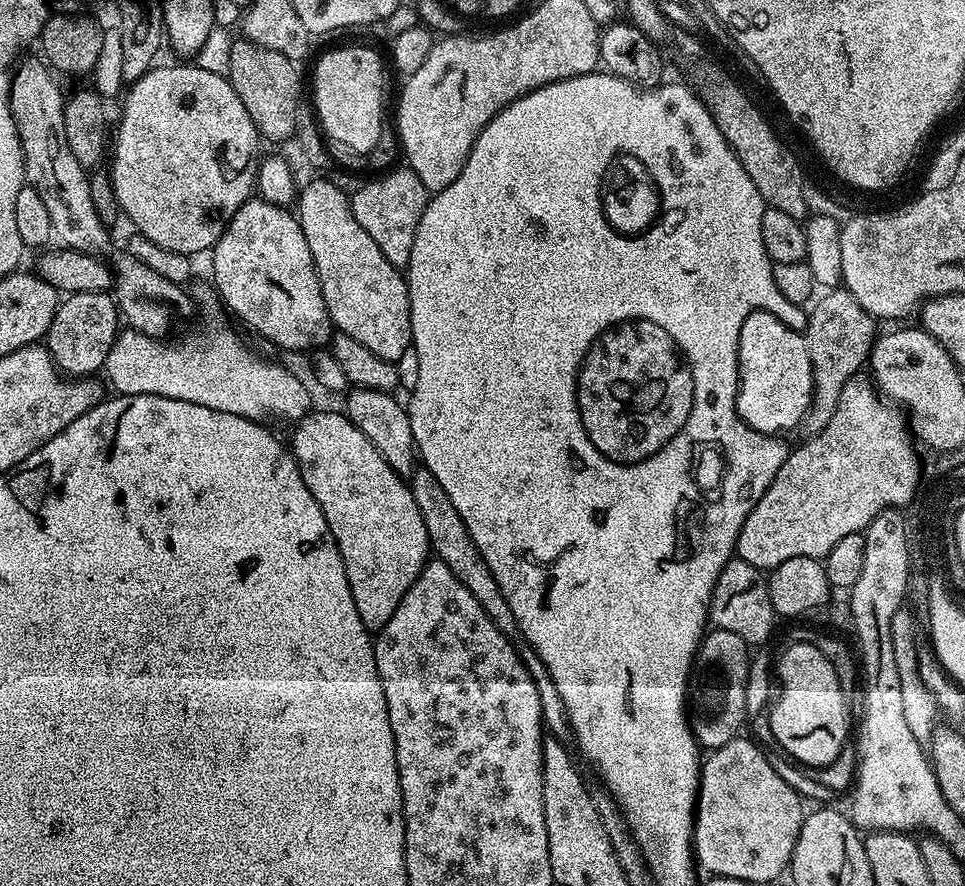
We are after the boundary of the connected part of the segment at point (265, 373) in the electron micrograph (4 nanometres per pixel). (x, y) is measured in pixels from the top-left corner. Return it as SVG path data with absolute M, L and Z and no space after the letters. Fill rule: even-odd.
M208 324L201 332L196 332L193 336L188 336L185 340L180 340L177 344L168 344L167 339L155 340L141 332L134 332L131 330L124 330L116 337L116 341L112 344L110 354L106 358L104 367L102 369L103 375L108 375L107 383L112 383L111 391L121 396L161 396L162 398L178 398L186 402L194 402L198 406L210 406L210 410L222 410L222 414L238 414L247 420L254 420L257 422L269 422L268 420L292 420L291 422L299 422L308 415L310 411L309 402L305 387L302 386L298 378L294 378L290 370L284 367L283 364L277 362L275 359L263 360L256 352L251 352L250 349L244 345L244 340L232 328L227 328L224 324Z

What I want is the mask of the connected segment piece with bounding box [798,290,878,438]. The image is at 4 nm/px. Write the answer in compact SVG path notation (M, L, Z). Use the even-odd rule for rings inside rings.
M846 290L836 291L825 291L825 296L811 305L802 332L805 348L809 351L810 365L813 366L812 401L798 425L798 432L804 438L816 436L824 429L826 422L830 422L830 414L834 414L834 406L838 406L838 394L842 394L842 386L846 386L846 382L863 369L860 368L863 364L865 367L869 363L872 346L878 335L878 324L874 317L862 310L862 306L858 306L856 299Z

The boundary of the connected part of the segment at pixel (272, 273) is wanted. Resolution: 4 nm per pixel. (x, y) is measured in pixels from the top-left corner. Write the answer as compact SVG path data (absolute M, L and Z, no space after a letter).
M249 198L234 214L222 238L218 238L216 247L211 249L210 280L223 307L227 311L229 308L242 323L249 324L258 335L277 344L277 349L311 353L315 349L323 349L331 341L334 325L322 298L322 286L318 282L310 246L306 246L306 234L302 234L299 219L288 212L287 207L272 204L266 199Z

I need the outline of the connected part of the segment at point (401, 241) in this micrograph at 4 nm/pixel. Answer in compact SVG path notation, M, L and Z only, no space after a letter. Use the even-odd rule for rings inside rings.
M396 166L377 176L380 177L377 180L369 179L362 190L350 197L352 213L354 218L358 218L358 226L362 226L362 230L374 238L378 250L386 254L386 262L404 270L410 262L410 250L414 250L414 234L418 230L418 222L422 222L430 193L426 186L422 186L418 174L414 174L407 166Z

